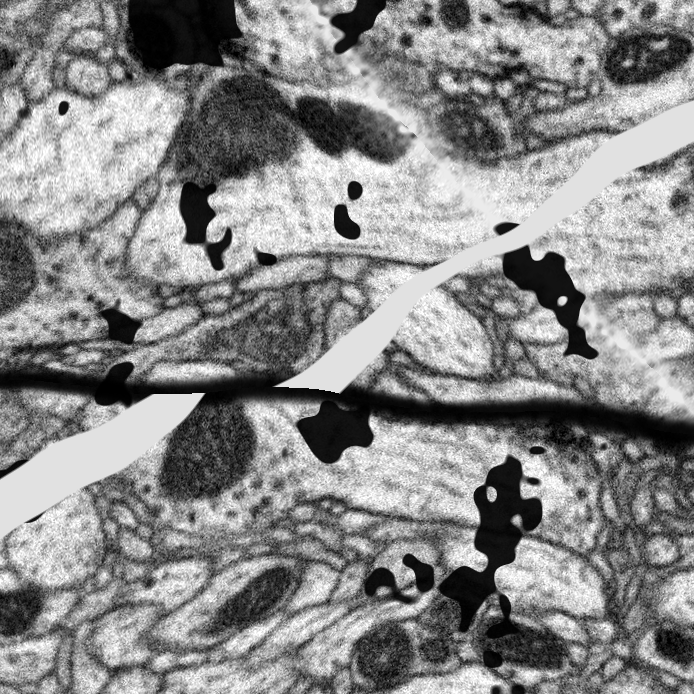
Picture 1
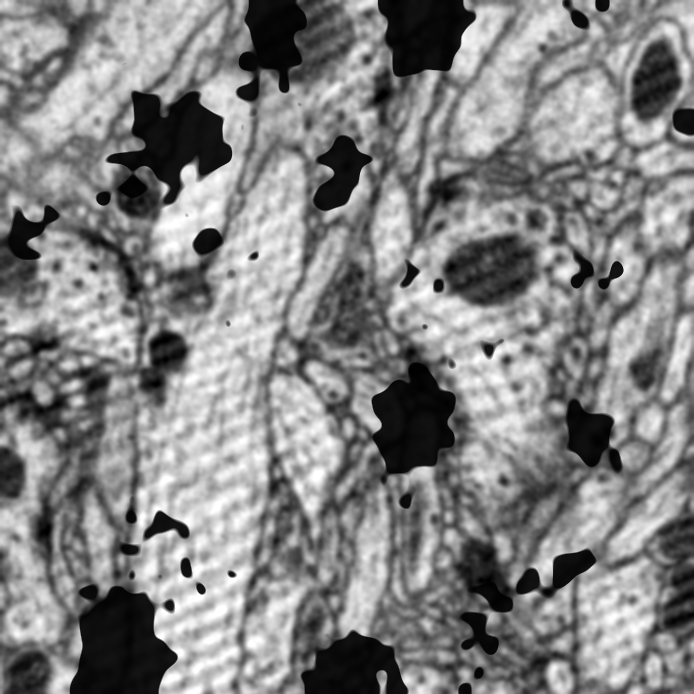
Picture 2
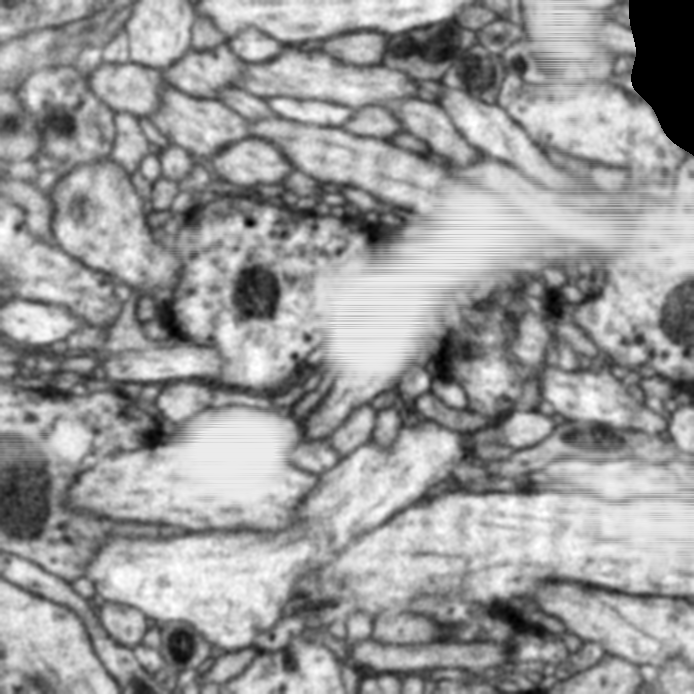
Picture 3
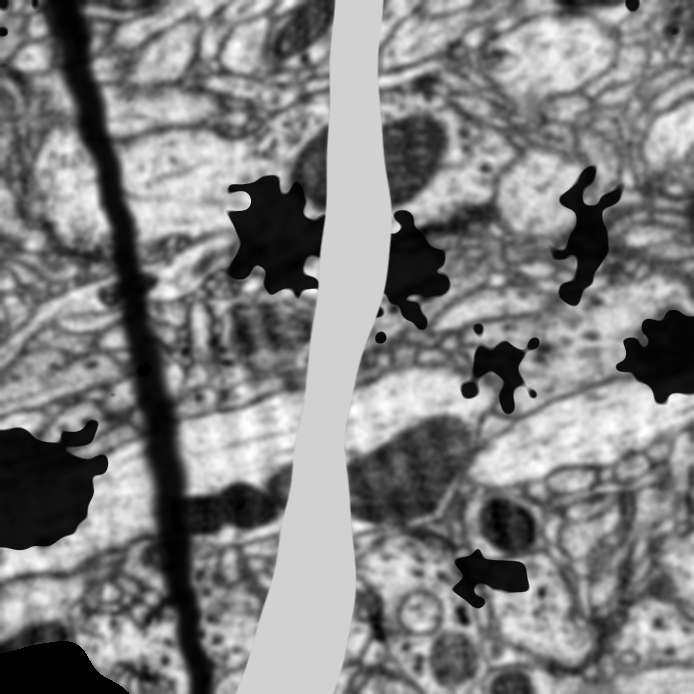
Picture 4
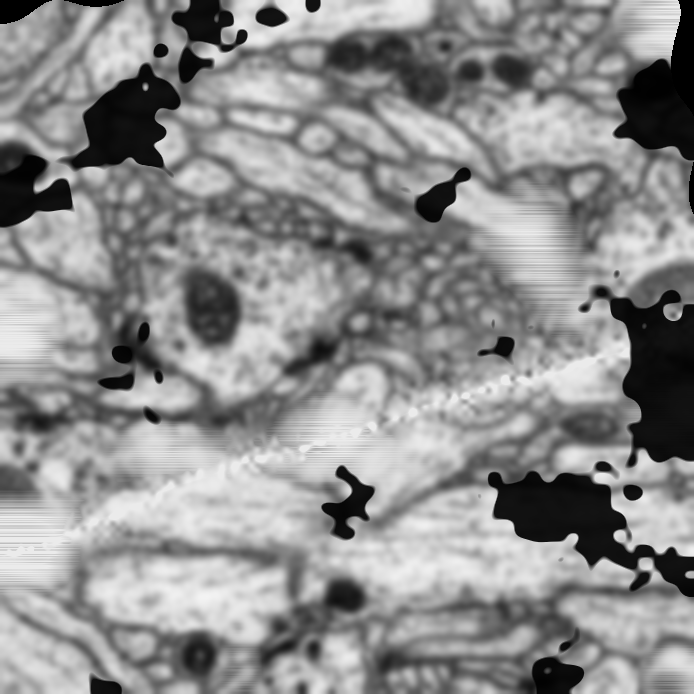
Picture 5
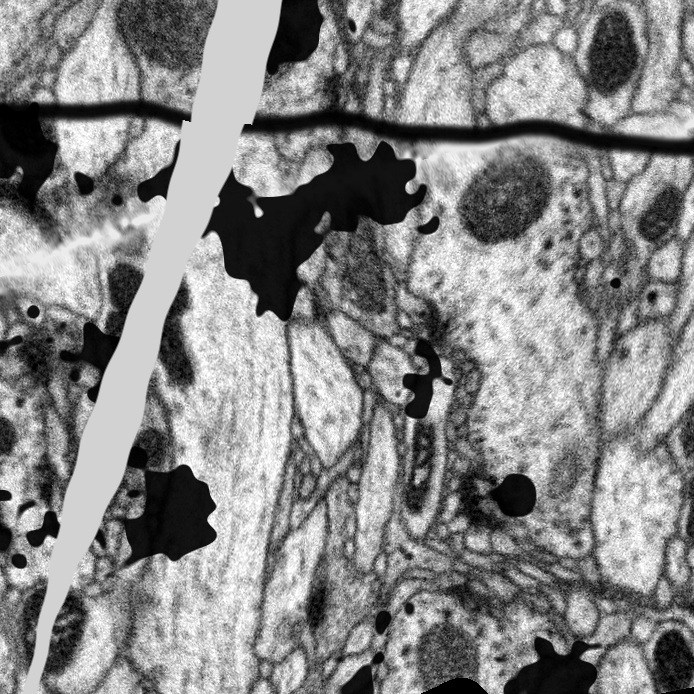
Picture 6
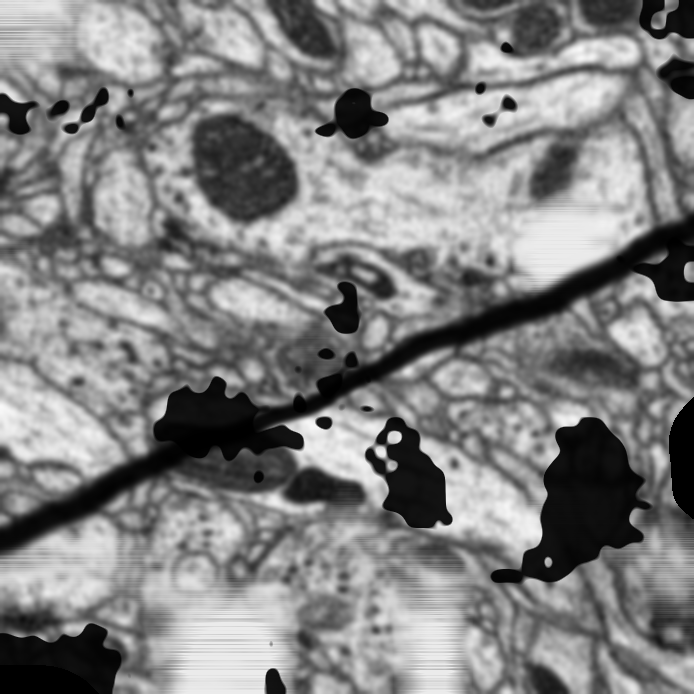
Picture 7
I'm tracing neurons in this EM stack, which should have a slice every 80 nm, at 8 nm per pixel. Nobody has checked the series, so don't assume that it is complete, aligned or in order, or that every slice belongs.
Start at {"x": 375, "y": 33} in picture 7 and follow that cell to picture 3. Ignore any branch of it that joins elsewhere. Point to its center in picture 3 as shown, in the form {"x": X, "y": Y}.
{"x": 372, "y": 120}

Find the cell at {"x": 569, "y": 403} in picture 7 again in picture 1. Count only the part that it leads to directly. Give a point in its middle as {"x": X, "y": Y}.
{"x": 672, "y": 337}

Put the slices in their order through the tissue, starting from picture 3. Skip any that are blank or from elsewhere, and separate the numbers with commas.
3, 5, 2, 6, 1, 4, 7

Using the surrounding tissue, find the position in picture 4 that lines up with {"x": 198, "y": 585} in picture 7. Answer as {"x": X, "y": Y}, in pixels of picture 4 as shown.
{"x": 418, "y": 624}

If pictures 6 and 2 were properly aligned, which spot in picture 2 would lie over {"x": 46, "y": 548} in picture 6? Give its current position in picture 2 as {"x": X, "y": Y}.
{"x": 41, "y": 608}

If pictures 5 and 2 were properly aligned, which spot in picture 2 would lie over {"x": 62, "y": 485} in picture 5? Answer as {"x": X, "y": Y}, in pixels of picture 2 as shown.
{"x": 325, "y": 106}

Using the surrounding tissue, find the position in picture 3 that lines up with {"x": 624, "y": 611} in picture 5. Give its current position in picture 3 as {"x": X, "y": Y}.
{"x": 629, "y": 615}

